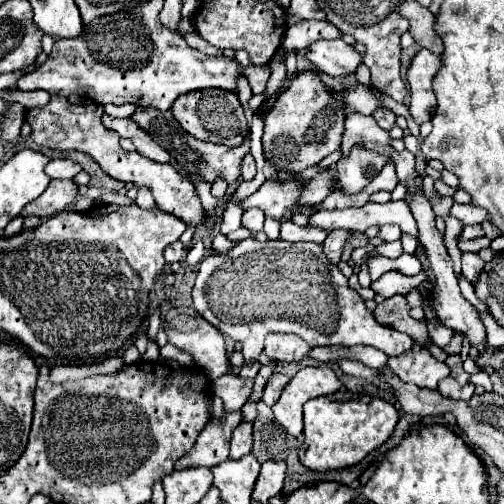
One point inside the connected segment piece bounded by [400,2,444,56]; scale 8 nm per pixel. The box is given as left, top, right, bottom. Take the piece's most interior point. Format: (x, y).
(422, 21)

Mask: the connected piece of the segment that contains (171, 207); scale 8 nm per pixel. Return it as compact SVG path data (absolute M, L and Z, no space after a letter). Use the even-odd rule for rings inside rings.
M52 96L48 106L28 110L26 120L32 126L30 136L36 144L48 146L48 148L58 148L58 150L80 150L80 152L92 156L110 178L124 182L124 184L132 182L138 188L140 186L150 188L158 208L180 218L186 226L198 228L200 224L204 224L208 216L200 204L196 186L186 176L182 176L172 164L158 164L158 162L150 162L148 158L144 158L138 152L124 152L118 144L120 136L102 126L102 122L100 122L102 114L104 114L104 110L100 104L82 106L82 104L70 104L66 98L60 98L60 96Z

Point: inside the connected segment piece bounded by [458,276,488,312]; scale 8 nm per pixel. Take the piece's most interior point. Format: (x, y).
(467, 291)

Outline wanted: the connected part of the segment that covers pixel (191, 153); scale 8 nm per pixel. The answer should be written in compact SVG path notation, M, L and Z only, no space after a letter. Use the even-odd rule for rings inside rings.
M136 108L136 112L132 114L132 120L142 128L146 130L160 146L164 146L178 164L182 166L190 166L192 172L196 174L202 174L206 182L214 182L216 176L224 176L228 180L228 184L234 184L238 174L240 174L240 162L244 158L246 152L250 152L250 138L246 136L246 140L236 146L236 148L230 148L230 146L220 146L220 144L214 144L214 142L202 142L202 140L196 140L194 136L190 136L186 130L182 130L182 126L174 120L172 112L170 110L156 110L156 108Z

